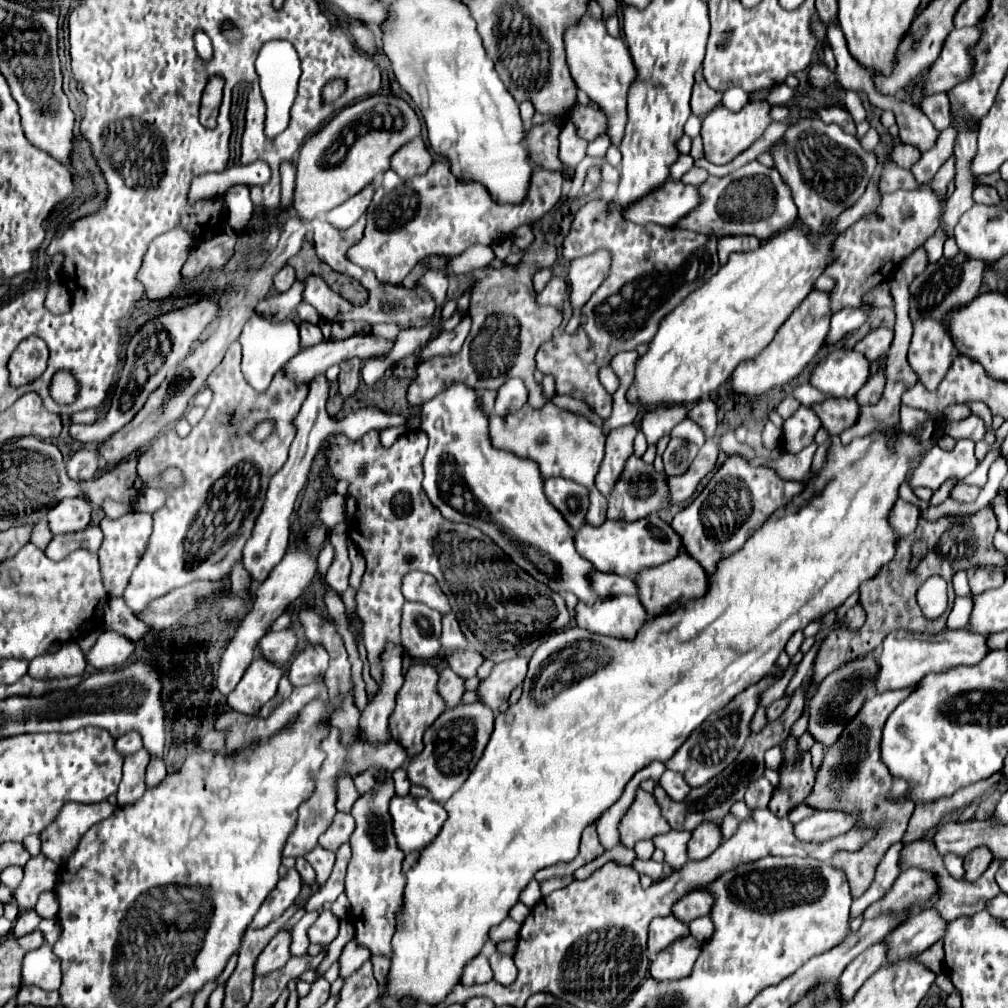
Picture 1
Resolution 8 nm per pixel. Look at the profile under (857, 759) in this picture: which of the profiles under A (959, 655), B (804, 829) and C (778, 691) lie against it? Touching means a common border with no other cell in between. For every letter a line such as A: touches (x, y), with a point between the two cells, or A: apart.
A: touches (889, 690)
B: touches (840, 810)
C: apart

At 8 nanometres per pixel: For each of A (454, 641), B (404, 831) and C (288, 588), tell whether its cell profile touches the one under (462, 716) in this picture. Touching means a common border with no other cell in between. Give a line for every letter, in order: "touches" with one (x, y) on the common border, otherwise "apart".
A: apart
B: touches (435, 800)
C: apart

